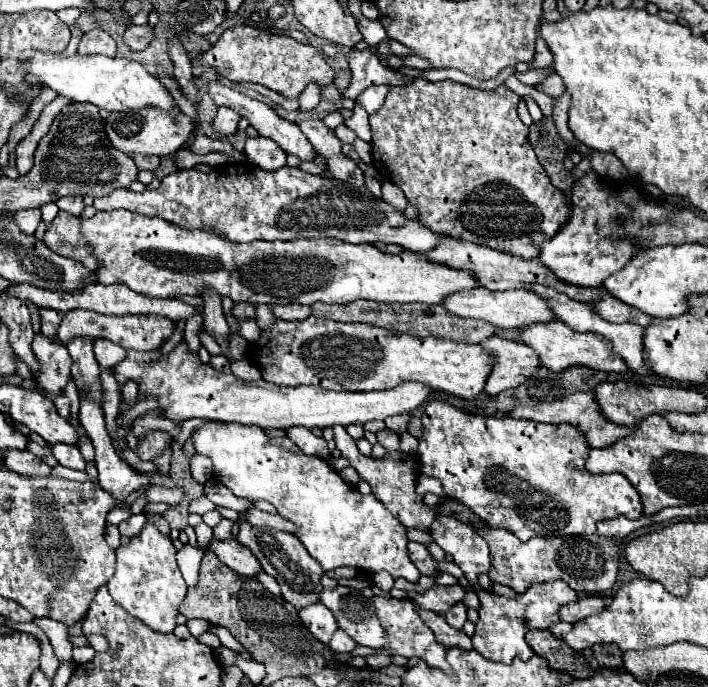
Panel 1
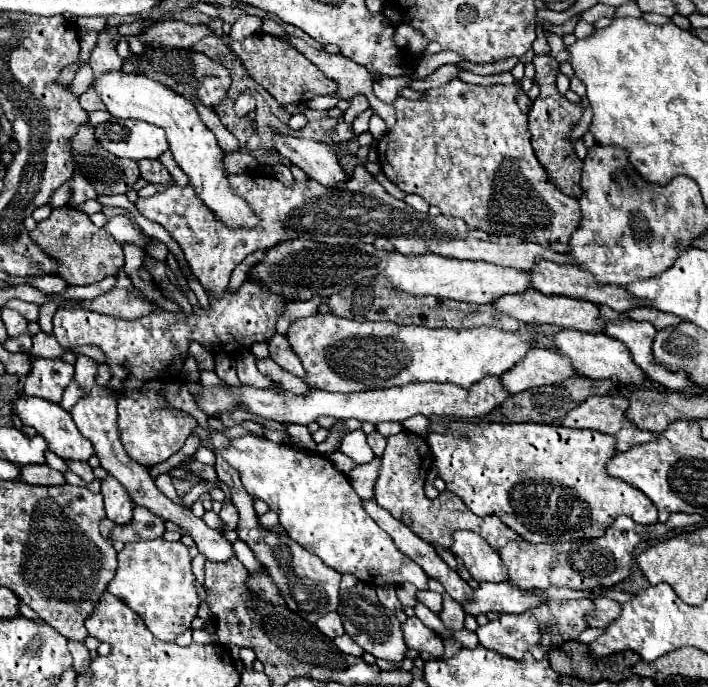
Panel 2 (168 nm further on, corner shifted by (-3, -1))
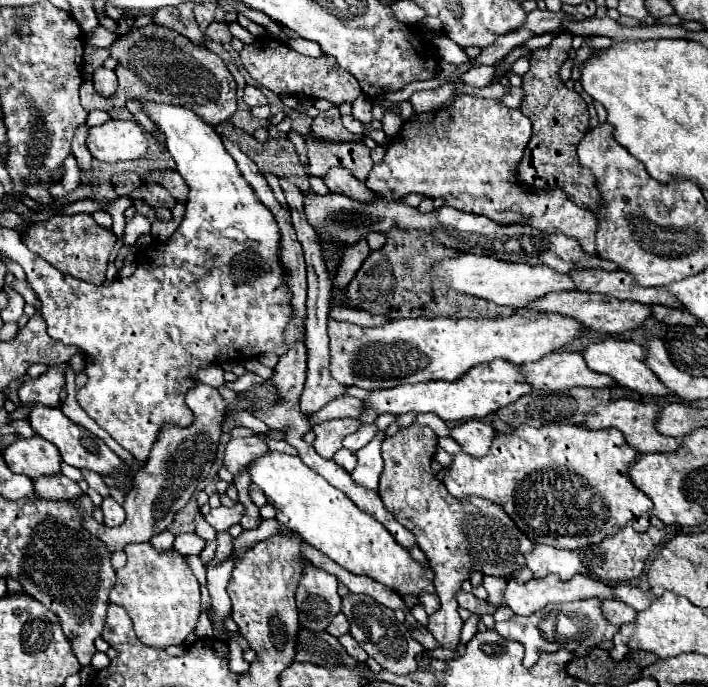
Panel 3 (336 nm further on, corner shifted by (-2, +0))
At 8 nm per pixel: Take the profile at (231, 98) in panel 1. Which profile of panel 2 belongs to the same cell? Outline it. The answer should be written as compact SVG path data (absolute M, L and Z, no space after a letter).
M274 135L274 147L282 157L288 157L294 165L298 165L310 179L316 179L326 187L348 181L348 173L338 163L340 157L326 143Z

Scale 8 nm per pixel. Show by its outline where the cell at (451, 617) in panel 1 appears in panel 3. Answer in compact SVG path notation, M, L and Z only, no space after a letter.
M411 424L395 436L383 440L385 468L379 480L379 496L385 508L415 534L417 546L425 552L429 566L435 572L435 588L441 598L441 608L429 616L427 630L435 640L449 650L457 650L463 620L459 615L456 593L463 580L473 570L489 576L511 576L523 566L523 554L533 550L533 542L507 518L505 510L483 498L463 500L453 498L447 488L435 480L431 460L437 452L437 436L429 428Z

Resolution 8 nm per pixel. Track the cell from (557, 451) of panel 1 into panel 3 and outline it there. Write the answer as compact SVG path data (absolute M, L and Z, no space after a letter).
M523 424L509 434L495 434L487 456L481 458L465 454L449 436L439 438L439 448L453 456L443 478L447 490L459 500L481 496L499 504L535 544L575 550L599 544L603 538L617 534L629 520L633 520L635 530L663 526L649 516L651 500L627 476L627 466L637 458L637 452L627 446L623 434L615 428L597 434L573 424L539 428Z

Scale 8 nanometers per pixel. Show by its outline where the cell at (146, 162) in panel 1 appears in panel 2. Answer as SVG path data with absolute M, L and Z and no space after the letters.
M142 159L142 161L138 161L138 167L140 167L140 173L142 173L142 179L148 181L148 183L154 183L154 185L168 185L168 183L172 183L170 173L166 171L166 167L158 159L156 161Z

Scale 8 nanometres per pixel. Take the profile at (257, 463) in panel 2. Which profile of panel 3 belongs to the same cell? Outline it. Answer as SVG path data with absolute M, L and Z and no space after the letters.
M267 450L247 468L251 482L263 490L267 502L277 510L277 522L299 534L305 542L321 550L339 566L353 574L369 576L397 594L435 592L433 570L419 566L411 554L395 542L395 538L373 516L361 512L351 498L331 486L323 476L305 466L297 456Z

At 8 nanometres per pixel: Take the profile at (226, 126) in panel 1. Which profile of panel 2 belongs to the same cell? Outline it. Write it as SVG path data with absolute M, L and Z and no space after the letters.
M242 93L242 95L236 99L236 103L234 103L236 115L240 115L240 117L248 115L248 113L250 113L254 107L256 107L256 101L254 101L254 97L252 97L252 95L246 95L246 93Z

